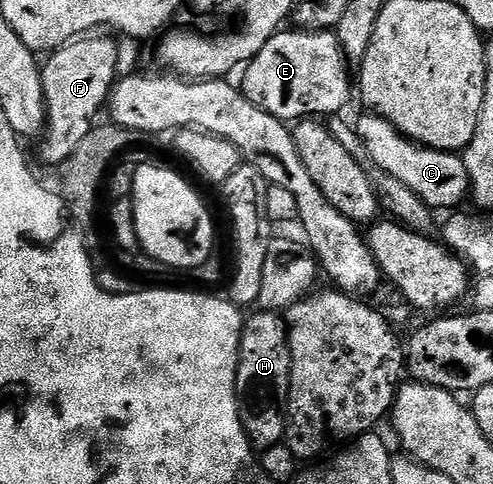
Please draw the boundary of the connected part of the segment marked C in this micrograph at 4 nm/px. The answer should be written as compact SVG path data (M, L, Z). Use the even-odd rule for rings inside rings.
M365 113L355 128L374 165L387 171L387 175L399 179L400 183L409 187L430 209L434 211L453 211L464 197L471 193L467 167L464 156L448 153L442 149L429 149L419 145L409 137L404 137L391 122L383 120L374 113Z

